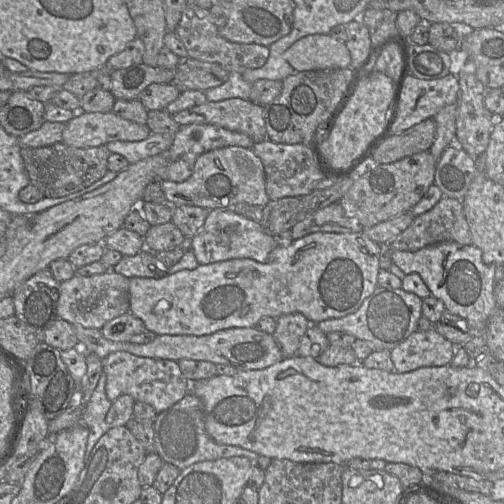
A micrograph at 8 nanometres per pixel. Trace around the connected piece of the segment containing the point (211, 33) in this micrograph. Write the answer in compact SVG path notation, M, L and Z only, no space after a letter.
M187 3L181 19L174 30L183 42L188 56L203 62L218 63L229 72L243 72L247 69L262 67L270 54L268 46L260 44L242 44L226 40L219 35L219 27L210 20L208 9Z

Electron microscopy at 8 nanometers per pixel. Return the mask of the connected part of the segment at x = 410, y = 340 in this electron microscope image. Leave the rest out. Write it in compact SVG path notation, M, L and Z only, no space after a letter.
M434 328L415 331L390 351L397 373L413 371L421 367L449 365L456 346Z

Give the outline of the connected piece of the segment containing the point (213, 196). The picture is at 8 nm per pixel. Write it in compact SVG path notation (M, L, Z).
M229 146L200 155L191 176L183 182L161 182L166 203L171 206L195 205L208 210L228 208L239 203L264 207L270 201L266 193L263 163L252 148Z

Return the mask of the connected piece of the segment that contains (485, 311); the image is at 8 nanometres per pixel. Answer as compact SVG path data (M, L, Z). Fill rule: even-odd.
M441 242L441 243L423 247L414 252L393 250L391 258L392 258L392 262L396 266L398 266L406 275L411 274L411 273L419 274L420 277L422 278L422 280L424 281L424 283L429 288L431 295L437 299L440 299L444 303L446 310L448 310L450 313L452 313L454 315L457 315L457 316L465 319L467 321L469 329L471 330L471 337L473 337L473 336L483 336L484 337L488 318L489 318L490 314L497 307L497 302L496 302L495 296L494 296L495 271L496 271L496 266L501 266L501 265L485 264L482 260L482 251L479 248L477 248L474 245L462 245L462 244L459 244L456 242Z

